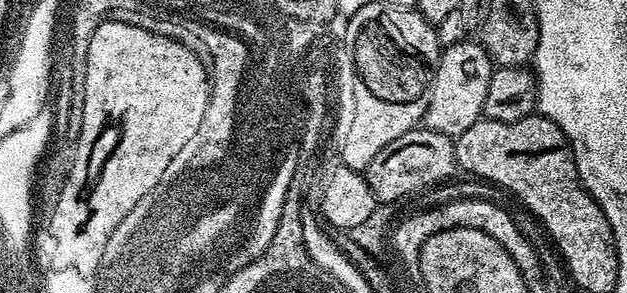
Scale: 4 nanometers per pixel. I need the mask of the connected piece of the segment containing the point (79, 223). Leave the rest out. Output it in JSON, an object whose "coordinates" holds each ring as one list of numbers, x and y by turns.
{"coordinates":[[111,18,97,23,86,58,81,134,74,141,76,154,68,181,64,189,58,192,60,205,51,240,59,252,64,252,64,256,72,260,72,264,80,264,80,268,93,268,105,259,104,248,122,218,150,192,157,176,162,176,164,166,171,164,180,150,189,147,196,132,205,127,203,115,209,89,210,72,205,61,176,38,160,35,151,27,140,27]]}

